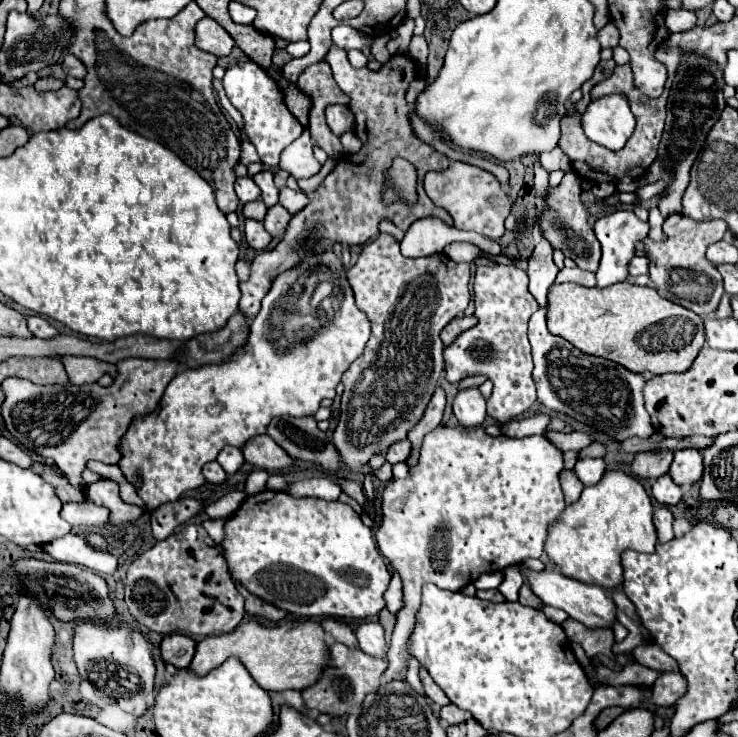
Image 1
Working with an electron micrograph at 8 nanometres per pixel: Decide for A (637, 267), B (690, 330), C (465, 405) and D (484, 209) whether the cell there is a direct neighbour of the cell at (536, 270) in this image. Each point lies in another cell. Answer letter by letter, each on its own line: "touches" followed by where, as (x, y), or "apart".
A: apart
B: touches (547, 294)
C: apart
D: apart

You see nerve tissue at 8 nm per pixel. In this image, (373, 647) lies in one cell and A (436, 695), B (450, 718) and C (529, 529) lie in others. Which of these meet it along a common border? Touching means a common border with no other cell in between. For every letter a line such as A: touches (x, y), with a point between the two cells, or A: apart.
A: apart
B: apart
C: touches (387, 650)

